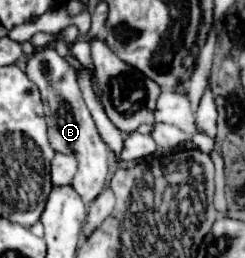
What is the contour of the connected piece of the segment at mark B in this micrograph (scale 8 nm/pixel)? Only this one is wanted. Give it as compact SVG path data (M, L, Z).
M46 47L46 49L36 51L34 55L28 57L26 75L40 89L52 149L58 151L58 153L74 153L74 157L78 161L78 171L74 175L72 189L88 205L100 195L100 191L106 185L110 147L102 141L102 137L96 131L94 119L90 117L90 111L88 111L86 103L84 103L84 97L82 97L82 91L76 83L76 71L66 63L64 57L60 57L56 53L56 49Z

